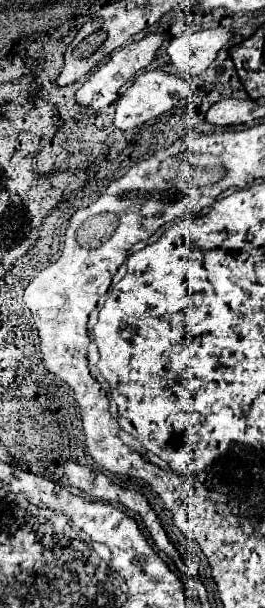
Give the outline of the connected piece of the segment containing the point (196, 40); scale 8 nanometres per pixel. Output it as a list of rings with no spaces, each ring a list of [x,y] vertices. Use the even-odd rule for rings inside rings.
[[[209,28],[193,34],[181,34],[171,40],[167,54],[179,72],[187,72],[191,76],[201,74],[209,68],[209,64],[217,58],[217,52],[229,44],[233,32],[227,28]]]

